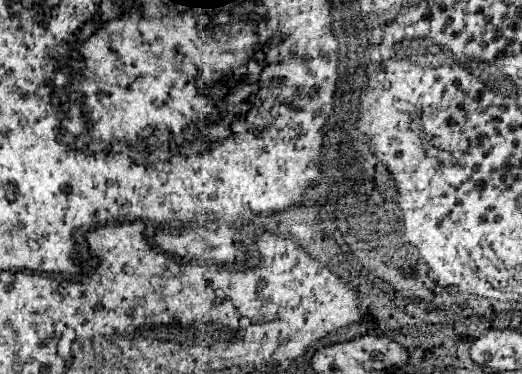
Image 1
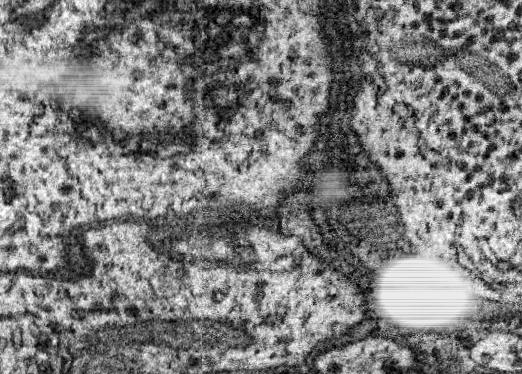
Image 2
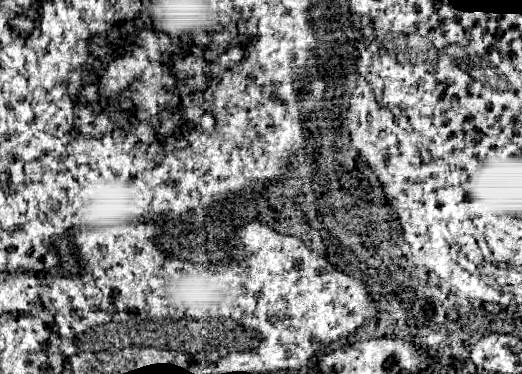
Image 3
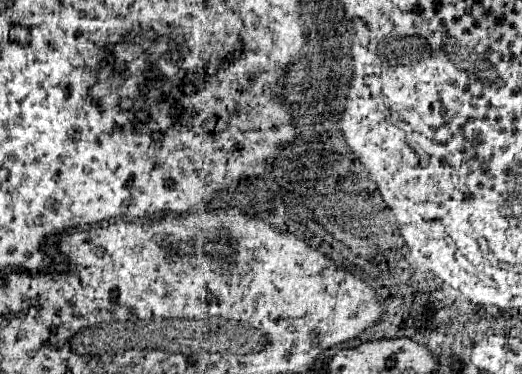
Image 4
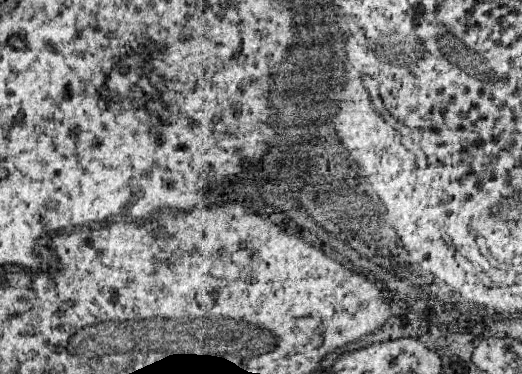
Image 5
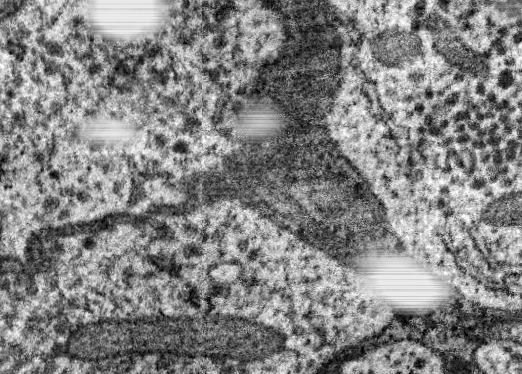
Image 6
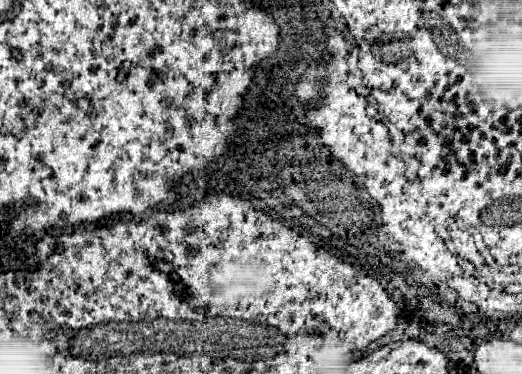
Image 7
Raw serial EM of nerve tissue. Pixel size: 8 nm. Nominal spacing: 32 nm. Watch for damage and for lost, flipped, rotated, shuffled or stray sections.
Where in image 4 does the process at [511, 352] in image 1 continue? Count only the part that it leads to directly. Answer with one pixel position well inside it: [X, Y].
[505, 357]

